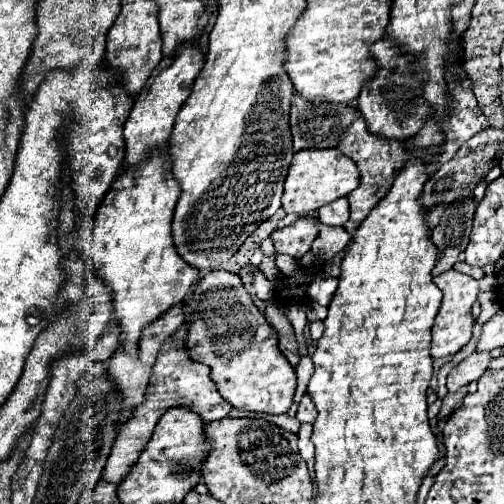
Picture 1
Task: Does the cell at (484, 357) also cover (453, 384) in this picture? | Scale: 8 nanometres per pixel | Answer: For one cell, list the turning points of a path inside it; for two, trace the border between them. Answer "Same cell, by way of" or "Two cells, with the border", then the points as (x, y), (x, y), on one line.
Same cell, by way of (471, 373)

